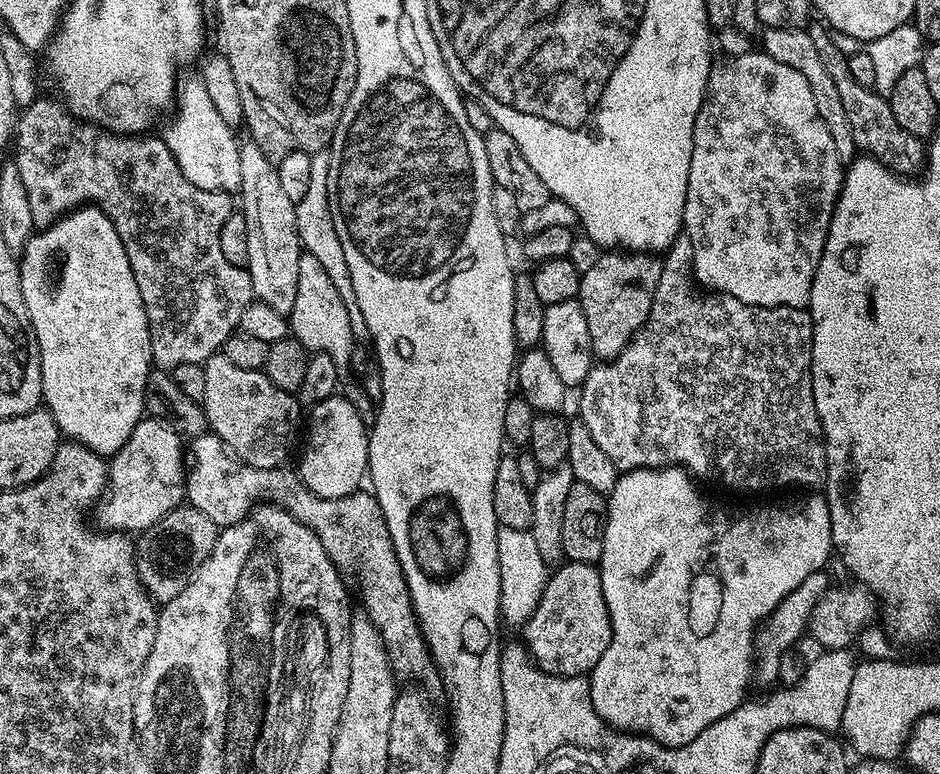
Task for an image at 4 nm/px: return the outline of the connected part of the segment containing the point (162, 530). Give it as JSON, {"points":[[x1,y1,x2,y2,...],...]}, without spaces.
{"points":[[181,506,170,510,147,532,139,533,134,544,136,554,136,573,142,586,157,605,163,606,178,598,182,590,192,579,197,566,206,562,210,550,214,550,214,542,218,529,206,514,197,508]]}

